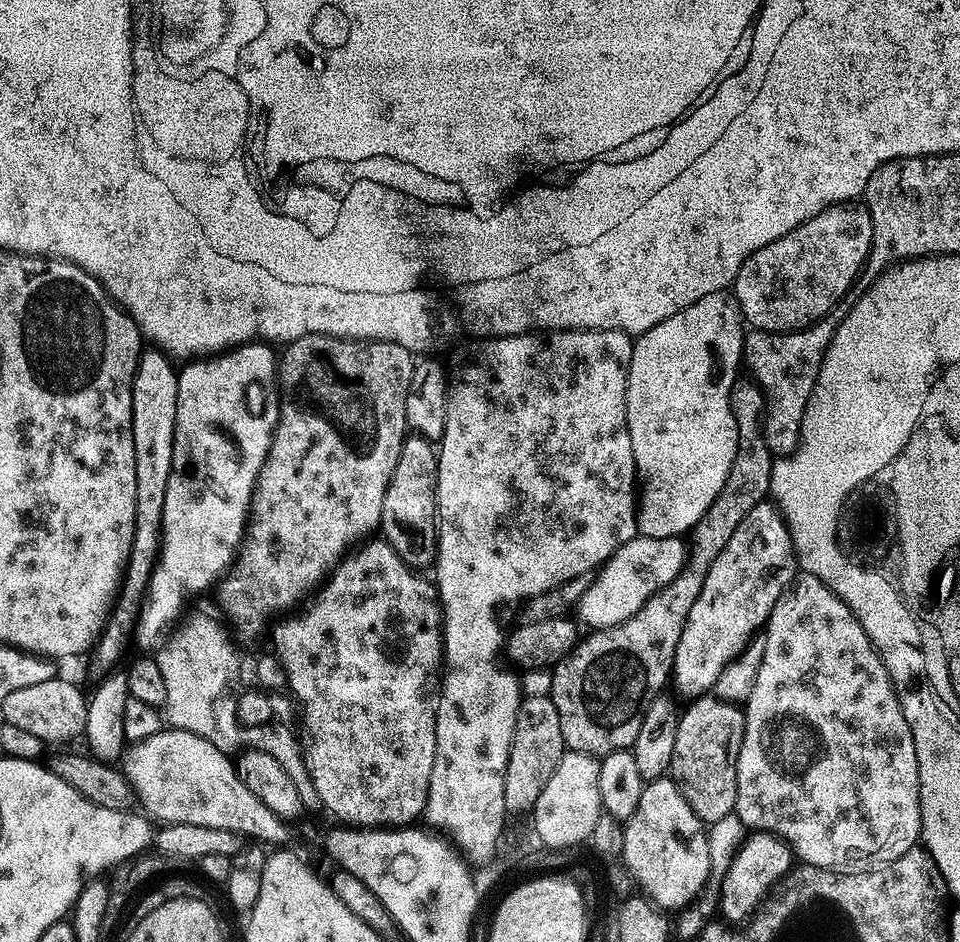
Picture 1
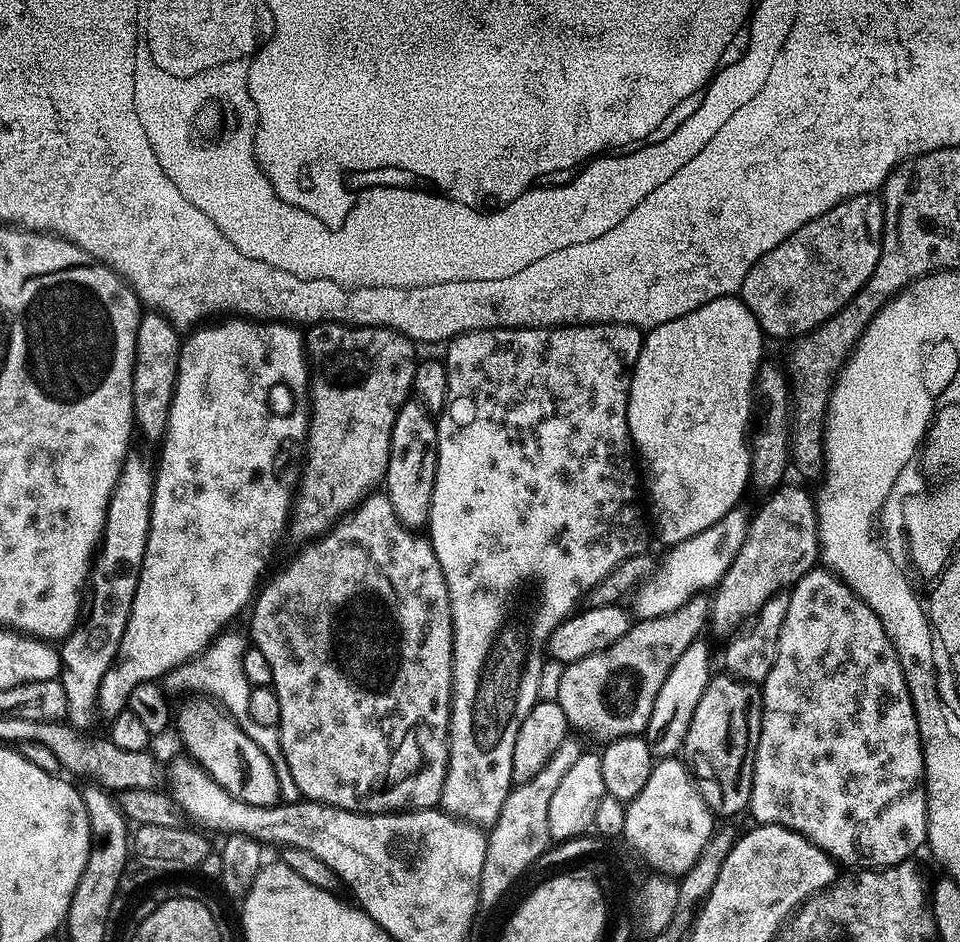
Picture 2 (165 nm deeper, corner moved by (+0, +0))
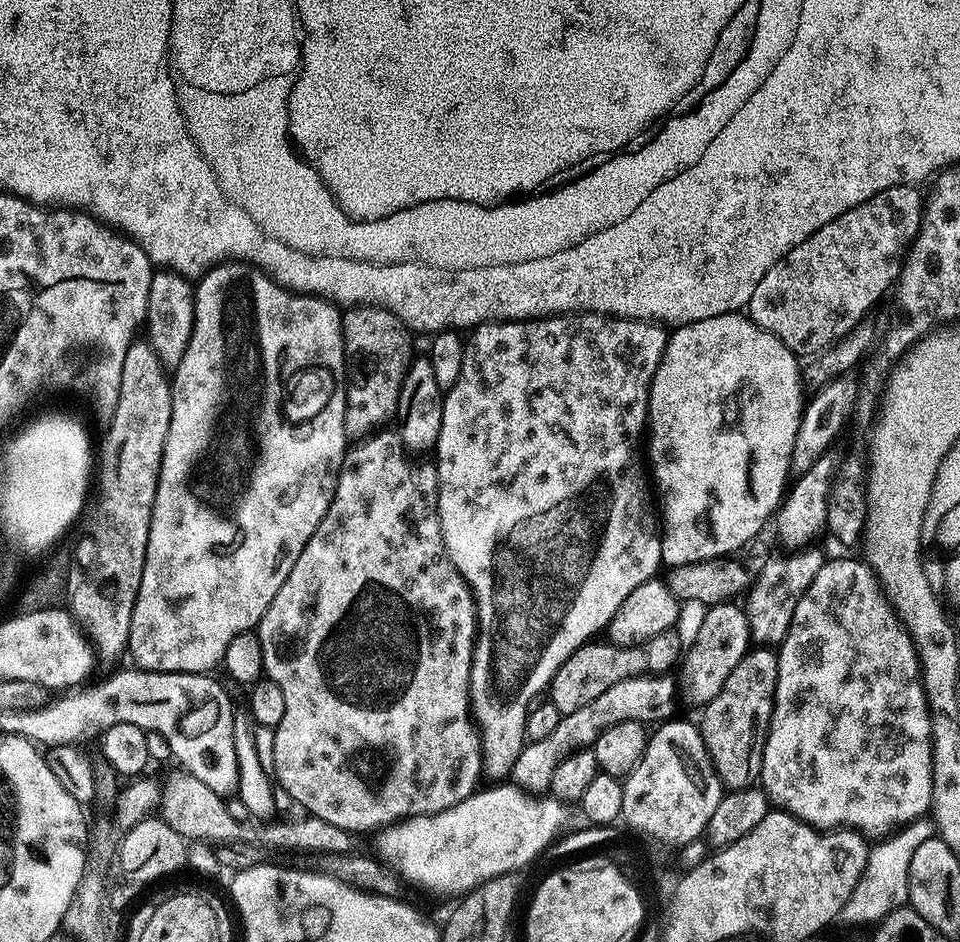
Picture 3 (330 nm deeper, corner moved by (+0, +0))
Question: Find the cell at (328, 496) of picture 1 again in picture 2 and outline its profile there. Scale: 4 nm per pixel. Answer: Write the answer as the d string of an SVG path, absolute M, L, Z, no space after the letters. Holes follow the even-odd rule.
M325 322L323 324L313 324L303 333L304 346L306 349L306 360L310 365L310 411L308 419L306 421L306 436L308 432L308 457L302 461L302 468L308 471L308 500L304 500L304 504L328 504L328 508L342 508L346 512L355 509L359 505L360 501L365 496L369 495L373 491L372 488L376 483L378 485L385 479L387 474L388 461L384 459L384 452L390 454L391 452L391 432L394 430L395 419L398 418L400 407L410 400L410 393L412 392L412 383L414 382L414 374L417 366L416 348L417 345L413 341L409 340L408 337L403 336L401 332L395 332L393 328L370 328L367 326L353 326L351 324L341 324L339 322Z

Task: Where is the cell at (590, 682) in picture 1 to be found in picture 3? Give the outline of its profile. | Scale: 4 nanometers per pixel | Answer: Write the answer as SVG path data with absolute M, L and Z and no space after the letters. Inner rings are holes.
M672 630L661 631L639 646L625 646L611 642L584 643L564 658L557 673L554 674L550 685L550 693L552 692L550 703L562 714L573 712L586 706L586 702L594 702L594 698L598 698L598 694L606 694L606 690L610 690L610 686L614 686L618 682L644 678L649 674L667 673L664 671L672 663L674 663L673 665L677 663L682 652L679 638L668 631Z

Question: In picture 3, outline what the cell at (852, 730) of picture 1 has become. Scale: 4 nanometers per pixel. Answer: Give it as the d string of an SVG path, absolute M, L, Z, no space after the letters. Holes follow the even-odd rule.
M825 559L813 580L794 607L792 621L785 638L778 645L776 657L776 692L772 701L772 716L763 737L758 784L777 809L803 820L817 830L855 830L865 837L888 838L897 830L919 820L932 805L932 724L926 692L918 679L918 657L911 636L890 611L883 595L872 589L873 575L868 566L852 560Z

